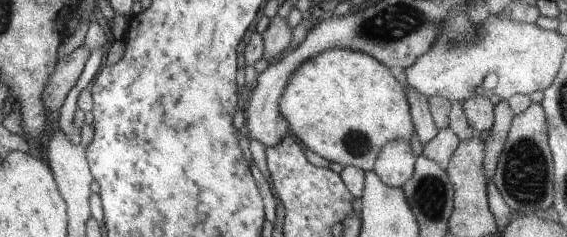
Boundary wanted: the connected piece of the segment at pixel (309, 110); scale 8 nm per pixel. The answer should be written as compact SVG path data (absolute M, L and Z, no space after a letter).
M330 48L304 60L290 74L278 98L278 112L288 122L289 134L294 134L314 154L343 167L360 168L362 172L372 171L377 154L386 142L396 138L408 142L414 131L405 87L390 75L388 67L368 54L343 48Z

